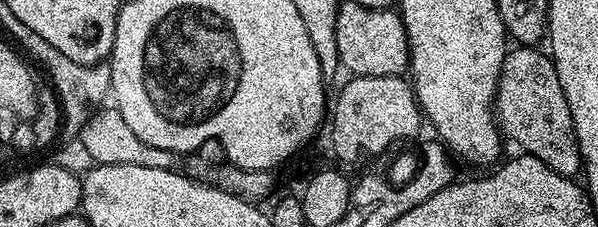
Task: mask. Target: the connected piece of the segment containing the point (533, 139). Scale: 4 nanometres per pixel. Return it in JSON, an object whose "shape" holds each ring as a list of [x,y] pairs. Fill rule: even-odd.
{"shape":[[[530,45],[512,47],[504,54],[504,62],[500,71],[500,78],[496,84],[496,100],[494,112],[496,124],[500,126],[500,132],[508,137],[525,153],[531,157],[542,159],[546,167],[553,169],[558,175],[575,178],[581,172],[582,162],[580,148],[576,142],[574,123],[570,115],[570,107],[566,103],[566,95],[562,91],[562,83],[558,83],[558,71],[551,56],[547,52],[539,53],[539,48]]]}

